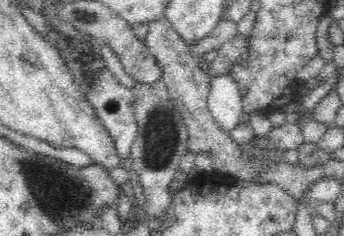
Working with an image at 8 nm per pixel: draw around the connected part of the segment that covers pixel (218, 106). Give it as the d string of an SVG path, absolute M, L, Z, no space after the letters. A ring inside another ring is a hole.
M224 73L212 79L208 109L216 119L216 123L222 127L222 131L226 131L226 135L232 135L244 113L242 93L232 73Z

